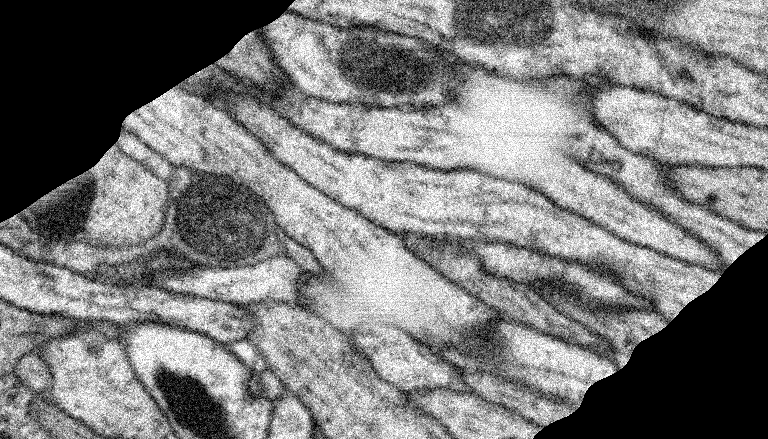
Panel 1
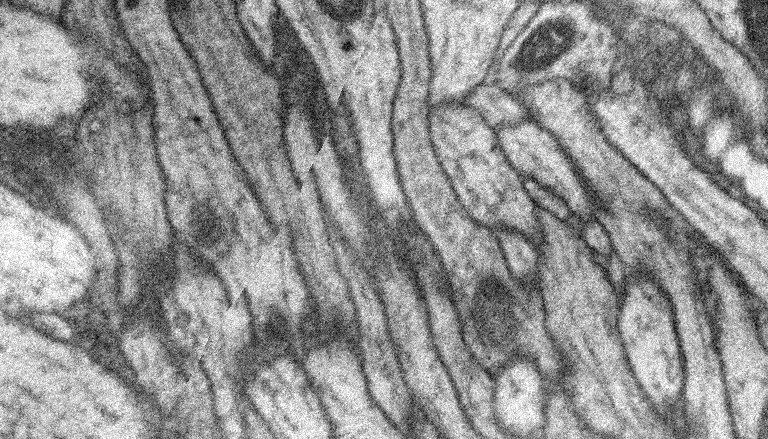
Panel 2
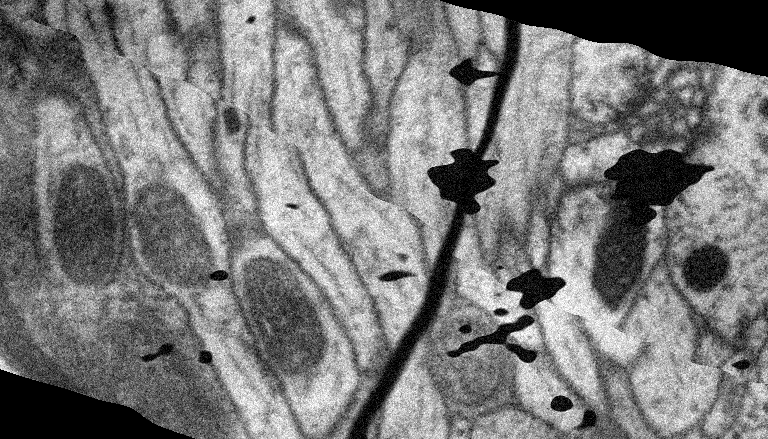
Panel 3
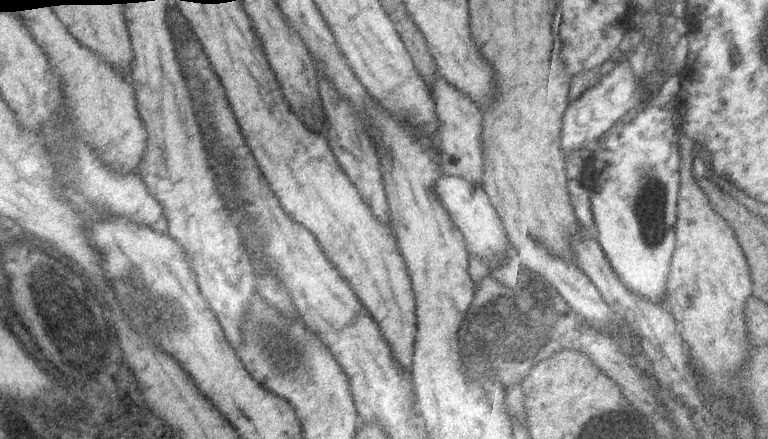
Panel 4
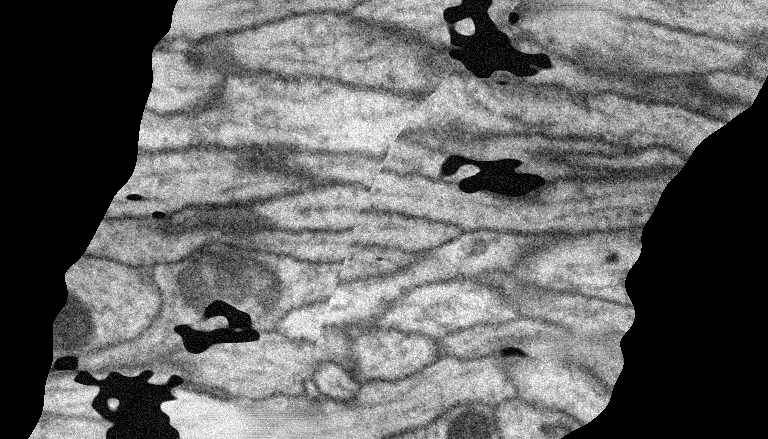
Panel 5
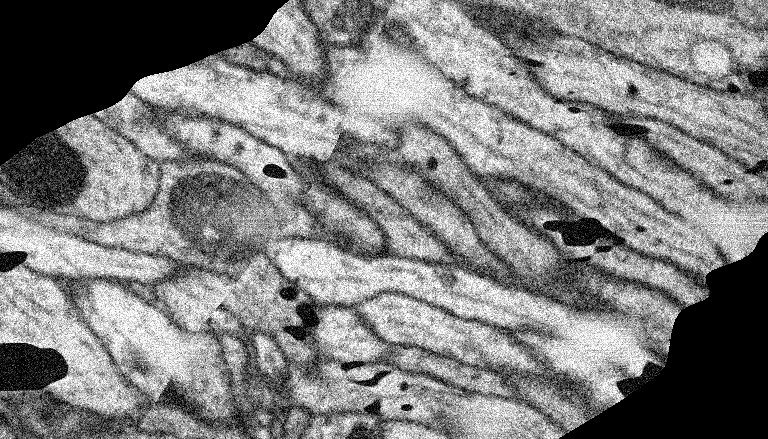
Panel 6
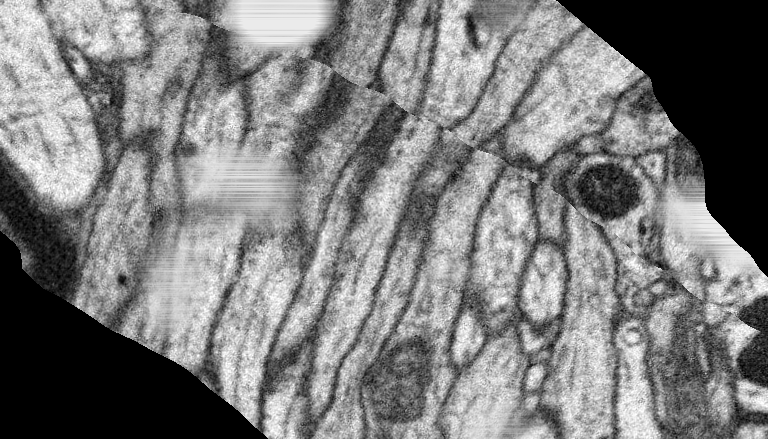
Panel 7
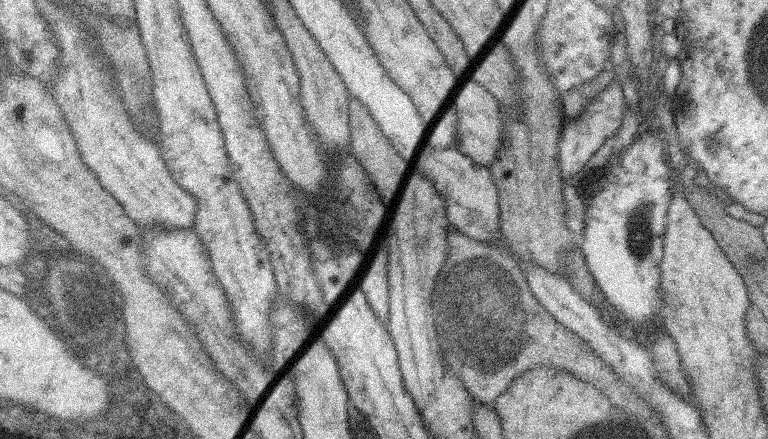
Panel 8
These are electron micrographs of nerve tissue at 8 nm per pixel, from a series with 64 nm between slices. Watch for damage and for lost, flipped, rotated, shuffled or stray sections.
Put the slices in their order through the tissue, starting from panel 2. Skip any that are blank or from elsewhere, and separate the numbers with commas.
2, 7, 5, 6, 8, 4, 1, 3

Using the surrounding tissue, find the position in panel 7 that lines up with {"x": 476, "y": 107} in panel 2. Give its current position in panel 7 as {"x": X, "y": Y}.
{"x": 539, "y": 212}

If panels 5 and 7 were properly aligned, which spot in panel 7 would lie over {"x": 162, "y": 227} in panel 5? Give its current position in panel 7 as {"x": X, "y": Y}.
{"x": 326, "y": 431}

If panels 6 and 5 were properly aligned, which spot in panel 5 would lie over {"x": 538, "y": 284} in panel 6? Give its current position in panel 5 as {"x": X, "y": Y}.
{"x": 556, "y": 213}

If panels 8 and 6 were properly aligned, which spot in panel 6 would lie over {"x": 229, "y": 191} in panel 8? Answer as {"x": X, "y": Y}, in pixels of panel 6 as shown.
{"x": 546, "y": 122}

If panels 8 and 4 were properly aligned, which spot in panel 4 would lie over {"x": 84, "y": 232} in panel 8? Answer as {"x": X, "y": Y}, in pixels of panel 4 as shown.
{"x": 55, "y": 241}

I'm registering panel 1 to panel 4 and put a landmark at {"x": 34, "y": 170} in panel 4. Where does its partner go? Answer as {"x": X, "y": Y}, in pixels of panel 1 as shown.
{"x": 689, "y": 53}

